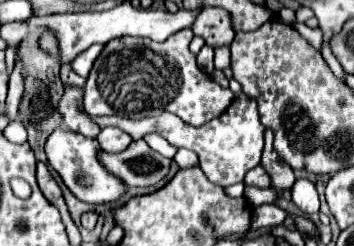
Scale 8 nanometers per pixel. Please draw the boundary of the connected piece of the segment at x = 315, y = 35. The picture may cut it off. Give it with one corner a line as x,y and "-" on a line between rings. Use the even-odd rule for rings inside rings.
296,22
292,23
292,27
298,31
305,39
308,39
309,43
314,46
318,51
321,51
323,42
323,32
320,28
309,28
304,23

